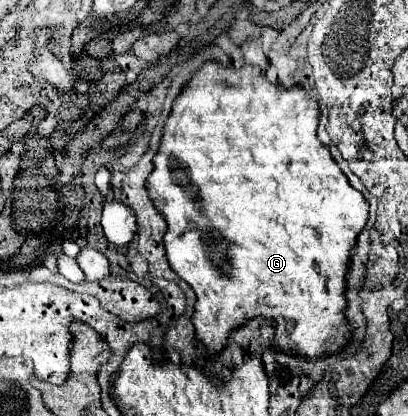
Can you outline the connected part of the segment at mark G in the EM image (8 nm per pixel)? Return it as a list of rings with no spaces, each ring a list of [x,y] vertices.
[[[207,63],[203,69],[199,69],[193,75],[193,79],[185,85],[185,89],[179,93],[179,97],[173,103],[173,111],[163,129],[159,153],[153,159],[155,169],[147,179],[147,189],[155,207],[165,215],[169,225],[165,233],[165,249],[167,249],[169,265],[183,281],[187,281],[193,287],[197,295],[195,313],[193,313],[195,335],[209,349],[209,353],[213,353],[213,361],[227,347],[229,333],[249,325],[257,317],[273,323],[275,327],[273,347],[277,351],[285,351],[297,357],[303,355],[303,357],[315,359],[315,357],[339,353],[351,341],[353,327],[349,325],[345,317],[347,271],[349,271],[351,255],[357,245],[357,235],[363,231],[369,217],[369,203],[355,187],[349,185],[347,177],[343,175],[339,165],[333,161],[329,149],[317,139],[317,125],[319,125],[319,105],[315,99],[307,95],[305,89],[301,87],[283,89],[281,85],[271,85],[265,73],[259,67],[251,67],[251,65],[235,71],[233,67],[223,67],[219,63]]]

